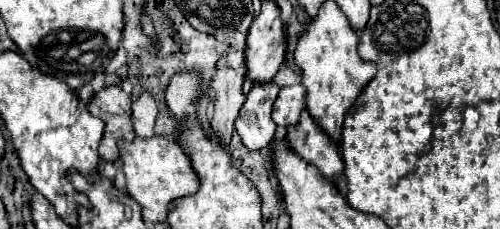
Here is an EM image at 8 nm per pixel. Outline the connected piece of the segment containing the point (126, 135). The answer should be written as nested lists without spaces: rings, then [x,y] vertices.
[[[120,86],[102,88],[88,104],[88,110],[106,122],[106,132],[100,142],[100,156],[106,162],[114,162],[118,158],[118,140],[134,140],[130,106],[132,98]]]

